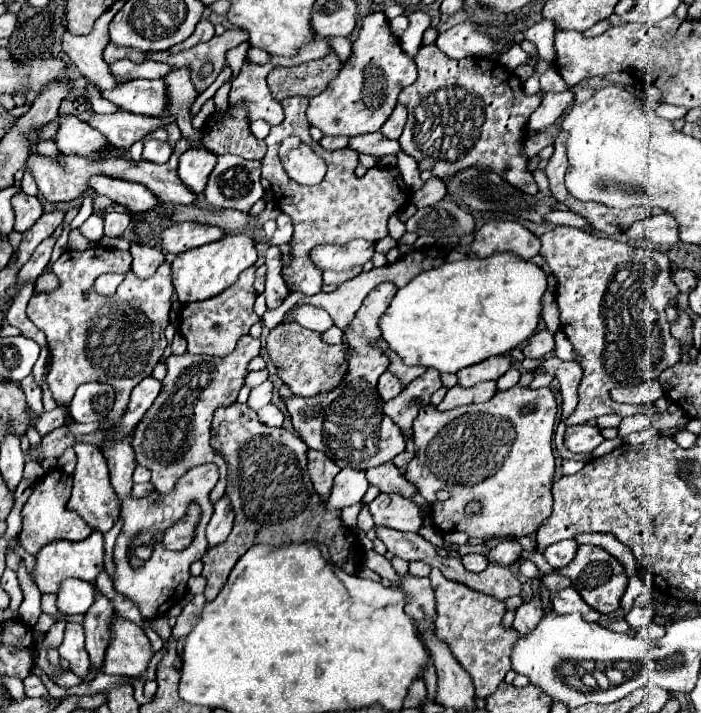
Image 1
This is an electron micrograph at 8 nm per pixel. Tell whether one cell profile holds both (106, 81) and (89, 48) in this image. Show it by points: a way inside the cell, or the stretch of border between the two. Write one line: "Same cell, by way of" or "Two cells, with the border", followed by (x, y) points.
Same cell, by way of (97, 65)

